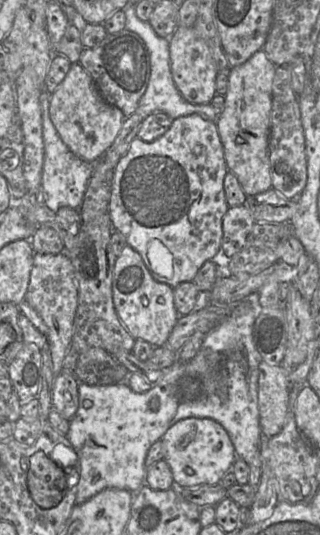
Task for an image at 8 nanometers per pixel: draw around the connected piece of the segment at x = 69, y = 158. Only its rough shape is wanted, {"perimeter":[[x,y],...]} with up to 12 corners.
{"perimeter":[[40,95],[44,162],[39,198],[78,210],[94,163],[78,158]]}

